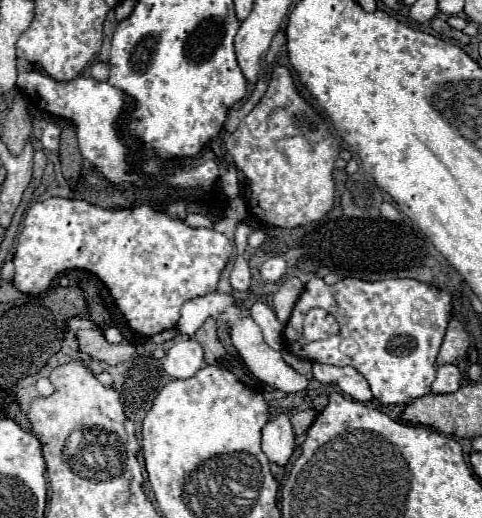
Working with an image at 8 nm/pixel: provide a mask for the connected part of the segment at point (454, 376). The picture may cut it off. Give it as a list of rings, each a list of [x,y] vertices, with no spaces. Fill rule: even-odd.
[[[453,364],[439,366],[437,378],[435,378],[431,390],[435,394],[447,394],[447,392],[459,390],[459,386],[461,386],[461,372],[459,372],[459,368],[453,366]]]

